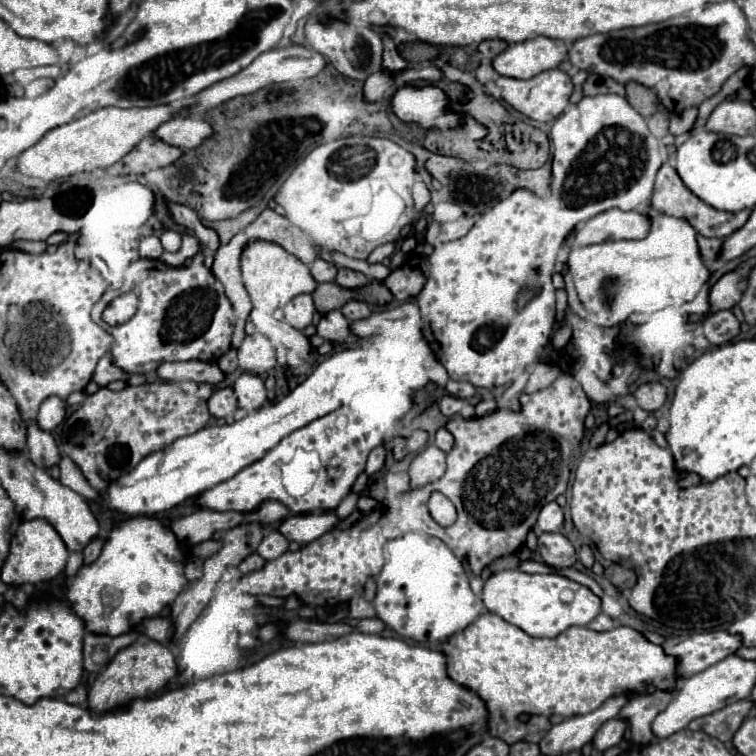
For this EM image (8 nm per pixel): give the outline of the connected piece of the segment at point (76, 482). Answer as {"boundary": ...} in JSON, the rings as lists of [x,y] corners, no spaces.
{"boundary":[[[64,455],[58,465],[60,465],[60,483],[62,483],[62,485],[70,487],[72,491],[80,493],[80,495],[86,497],[86,499],[92,499],[92,501],[94,501],[94,499],[100,499],[100,493],[88,485],[88,481],[84,479],[82,471],[78,469],[78,465],[76,465],[70,457]]]}

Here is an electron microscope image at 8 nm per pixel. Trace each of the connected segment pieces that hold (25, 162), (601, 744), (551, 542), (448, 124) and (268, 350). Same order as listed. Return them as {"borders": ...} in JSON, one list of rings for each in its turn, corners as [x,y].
{"borders":[[[[156,105],[146,109],[118,109],[118,107],[106,107],[92,111],[76,121],[70,121],[66,125],[50,129],[36,145],[22,151],[16,157],[16,171],[42,179],[42,181],[54,181],[60,177],[68,177],[80,171],[92,171],[98,167],[110,167],[118,159],[122,159],[138,141],[154,129],[168,121],[172,117],[172,111],[168,105]]],[[[620,717],[606,721],[606,723],[602,725],[602,729],[598,729],[598,733],[596,733],[594,739],[592,739],[594,749],[606,751],[606,749],[618,745],[618,743],[622,741],[622,737],[624,737],[626,727],[628,727],[628,723],[626,723],[624,719],[620,719]]],[[[540,533],[538,553],[546,565],[558,567],[558,569],[572,567],[576,561],[576,551],[562,533]]],[[[400,87],[392,97],[392,109],[402,121],[416,121],[426,129],[464,131],[472,139],[482,139],[488,133],[476,121],[458,121],[454,113],[442,113],[446,109],[446,97],[434,87]]],[[[256,333],[256,335],[246,335],[238,349],[238,365],[242,371],[264,375],[276,365],[276,353],[268,337]]]]}

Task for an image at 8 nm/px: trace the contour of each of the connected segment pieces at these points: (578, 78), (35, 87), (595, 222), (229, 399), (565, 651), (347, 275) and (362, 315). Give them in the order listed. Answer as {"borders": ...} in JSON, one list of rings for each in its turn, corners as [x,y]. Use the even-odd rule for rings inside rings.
{"borders":[[[[580,71],[575,76],[572,77],[572,82],[575,87],[575,92],[573,92],[573,95],[570,97],[571,103],[577,103],[583,97],[581,87],[585,82],[585,80],[587,79],[587,77],[588,77],[588,73],[586,71]],[[574,95],[576,95],[577,99],[574,99],[575,98]]],[[[36,79],[26,87],[26,95],[28,97],[38,97],[42,95],[46,89],[50,89],[50,85],[54,85],[54,79]]],[[[608,209],[576,229],[576,245],[592,245],[608,239],[642,239],[648,233],[650,219],[638,211]]],[[[232,387],[216,389],[208,399],[208,409],[214,417],[230,417],[236,409],[236,395]]],[[[484,613],[466,629],[454,633],[442,643],[442,653],[446,655],[448,677],[472,689],[486,705],[488,711],[488,733],[512,743],[512,725],[518,723],[522,713],[528,715],[582,715],[594,711],[606,697],[618,693],[634,693],[642,685],[654,685],[654,689],[674,689],[674,657],[666,657],[660,645],[646,641],[632,627],[614,627],[604,633],[596,633],[586,627],[570,627],[556,639],[536,639],[528,637],[522,629],[506,623],[498,615]]],[[[338,269],[336,283],[342,285],[342,287],[346,287],[346,289],[356,289],[356,287],[366,285],[366,279],[364,279],[362,273],[356,273],[352,269]]],[[[348,301],[340,311],[342,311],[342,315],[344,315],[348,321],[366,319],[366,317],[372,313],[370,307],[368,307],[366,303],[362,303],[362,301]]]]}

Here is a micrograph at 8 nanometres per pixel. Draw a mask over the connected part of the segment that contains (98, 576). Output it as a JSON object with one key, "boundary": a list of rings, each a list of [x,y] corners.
{"boundary":[[[134,517],[112,529],[100,557],[74,575],[66,599],[74,613],[84,619],[88,631],[116,637],[128,633],[138,621],[160,615],[184,585],[184,553],[170,531],[170,523]]]}

